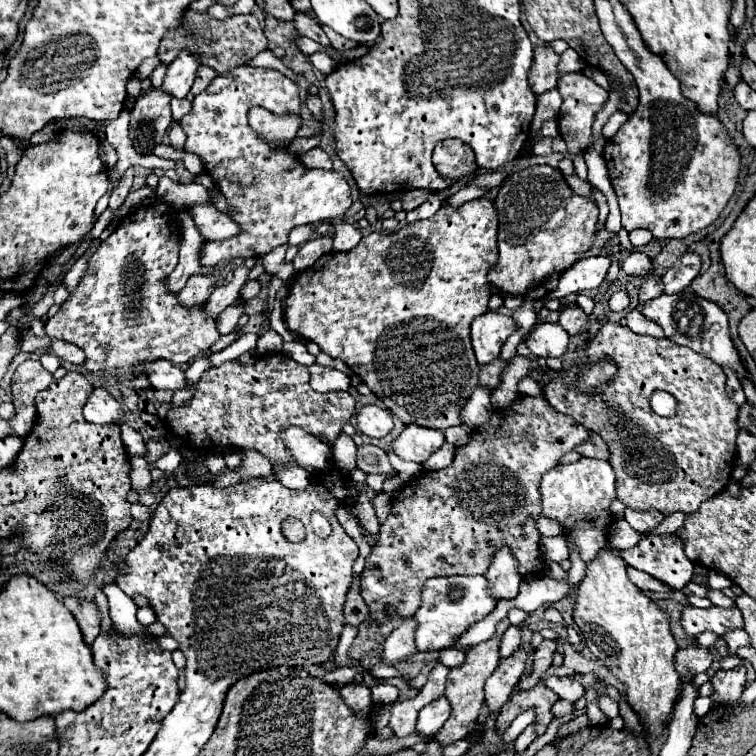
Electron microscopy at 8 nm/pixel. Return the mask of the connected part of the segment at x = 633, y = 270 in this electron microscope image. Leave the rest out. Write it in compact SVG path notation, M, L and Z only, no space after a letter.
M633 250L623 262L621 262L622 270L630 276L639 276L639 274L647 274L651 270L651 258L647 254L643 254L641 250Z

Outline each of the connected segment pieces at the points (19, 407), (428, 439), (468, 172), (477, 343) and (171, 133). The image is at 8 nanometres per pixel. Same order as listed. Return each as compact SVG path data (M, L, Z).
M25 360L17 366L11 382L15 414L9 420L17 436L25 436L35 422L35 396L53 382L53 376L41 366L39 360Z
M409 424L391 442L391 450L403 460L423 464L433 452L441 448L443 442L445 442L445 436L441 430L431 430L431 428L423 428L417 424Z
M445 140L437 144L431 160L445 180L463 180L477 172L473 150L461 140Z
M485 312L483 316L477 316L471 324L471 344L475 350L477 362L481 366L493 362L499 354L501 344L515 328L517 326L509 316L503 316L497 312Z
M173 122L167 130L167 136L169 136L169 142L173 148L181 148L183 142L185 142L185 132L181 130L181 126L177 122Z

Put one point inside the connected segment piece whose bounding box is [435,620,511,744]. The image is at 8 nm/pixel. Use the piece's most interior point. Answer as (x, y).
(464, 689)

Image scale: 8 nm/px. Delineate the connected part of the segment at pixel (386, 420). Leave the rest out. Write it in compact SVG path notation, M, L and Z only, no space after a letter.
M365 404L357 412L357 432L369 436L369 438L381 438L389 434L393 428L393 418L387 410L375 406L375 404Z

